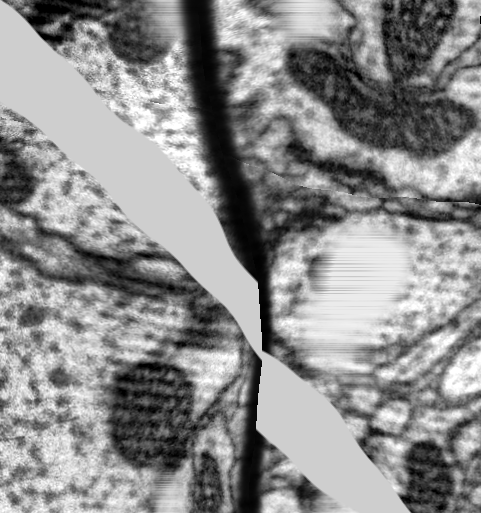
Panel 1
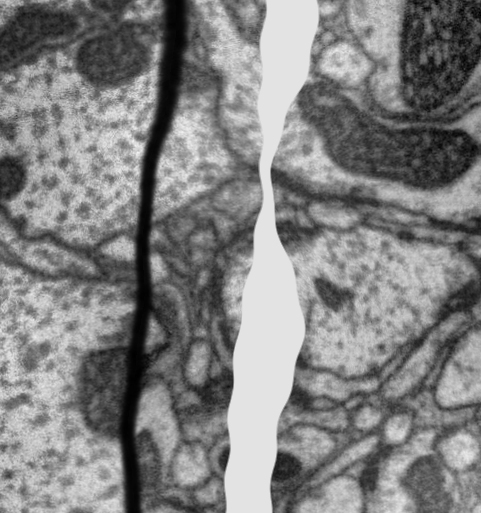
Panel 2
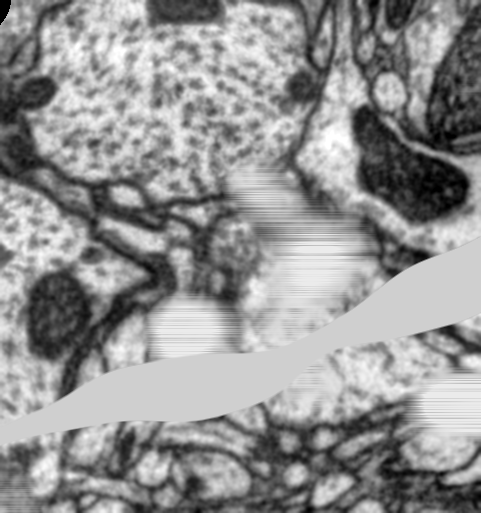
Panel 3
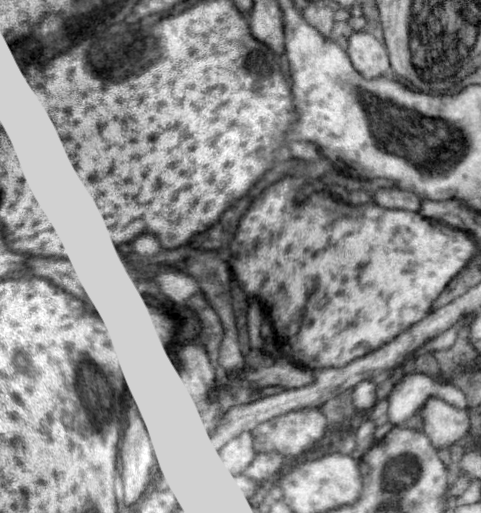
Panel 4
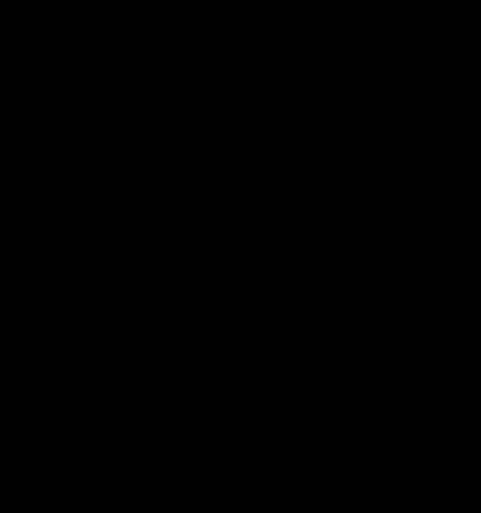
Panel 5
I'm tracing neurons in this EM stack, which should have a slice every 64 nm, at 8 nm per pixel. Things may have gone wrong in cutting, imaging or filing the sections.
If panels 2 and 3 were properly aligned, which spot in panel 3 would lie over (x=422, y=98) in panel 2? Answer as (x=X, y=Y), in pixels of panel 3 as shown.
(x=440, y=132)

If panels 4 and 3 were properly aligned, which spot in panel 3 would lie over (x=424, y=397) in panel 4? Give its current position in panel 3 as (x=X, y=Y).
(x=349, y=489)

